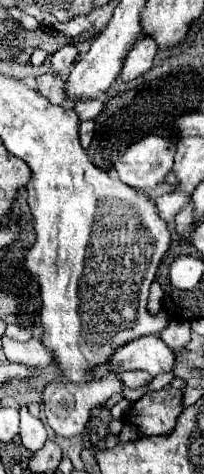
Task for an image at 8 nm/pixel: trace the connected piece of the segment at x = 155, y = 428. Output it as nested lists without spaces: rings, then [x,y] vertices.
[[[168,385],[160,391],[150,391],[134,401],[124,415],[124,423],[136,427],[140,437],[170,435],[182,411],[182,391]]]

